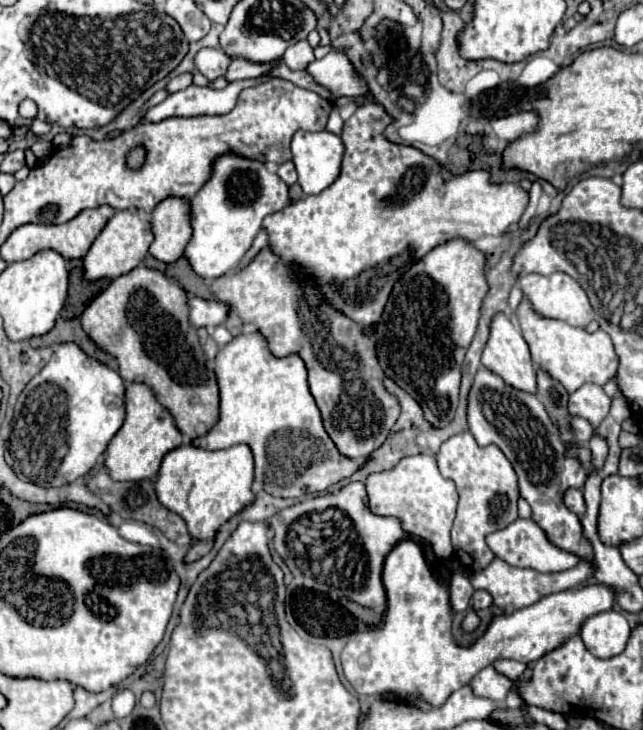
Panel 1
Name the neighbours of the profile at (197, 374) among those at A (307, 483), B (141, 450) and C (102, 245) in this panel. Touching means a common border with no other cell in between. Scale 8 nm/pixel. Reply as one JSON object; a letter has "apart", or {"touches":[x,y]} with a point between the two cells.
{"A":{"touches":[218,404]},"B":{"touches":[159,404]},"C":{"touches":[126,272]}}

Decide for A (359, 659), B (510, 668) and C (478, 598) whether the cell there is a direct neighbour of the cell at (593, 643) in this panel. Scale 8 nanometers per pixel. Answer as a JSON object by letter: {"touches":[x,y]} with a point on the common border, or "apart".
{"A":{"touches":[592,616]},"B":"apart","C":"apart"}

